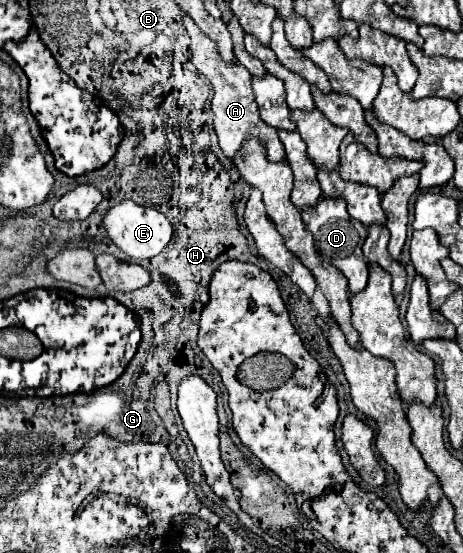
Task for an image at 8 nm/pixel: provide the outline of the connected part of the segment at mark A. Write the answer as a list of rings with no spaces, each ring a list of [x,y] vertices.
[[[184,16],[184,26],[186,26],[186,30],[188,30],[190,38],[192,38],[192,54],[194,54],[194,56],[192,56],[192,62],[194,62],[194,66],[196,66],[196,68],[212,82],[212,86],[214,86],[214,98],[212,98],[214,130],[216,130],[216,134],[218,134],[218,142],[220,142],[222,152],[224,152],[228,158],[232,158],[234,152],[240,150],[244,138],[246,138],[248,134],[252,134],[252,136],[256,136],[262,144],[266,144],[266,148],[268,148],[268,158],[270,158],[270,160],[276,160],[276,162],[284,160],[286,154],[284,154],[284,146],[282,146],[282,142],[280,142],[280,138],[278,138],[278,130],[272,128],[272,126],[268,126],[268,124],[264,124],[264,122],[260,120],[260,114],[258,114],[258,108],[256,108],[256,100],[254,100],[254,92],[252,92],[252,84],[250,84],[252,76],[246,72],[246,68],[244,68],[242,64],[236,64],[236,60],[230,62],[230,64],[224,62],[222,56],[218,56],[218,52],[216,52],[216,42],[210,40],[210,38],[194,24],[194,20],[192,20],[190,16]]]

